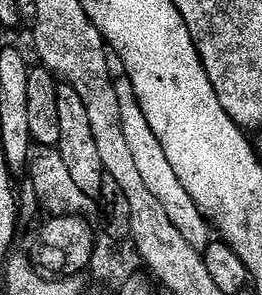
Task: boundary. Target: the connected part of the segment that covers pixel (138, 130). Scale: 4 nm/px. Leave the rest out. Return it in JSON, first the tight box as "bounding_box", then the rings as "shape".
{"bounding_box":[116,75,211,250],"shape":[[[124,75],[118,76],[116,83],[119,107],[123,111],[123,131],[127,134],[127,144],[131,146],[131,151],[135,154],[135,164],[139,166],[143,180],[147,182],[147,188],[151,190],[151,195],[155,195],[155,199],[159,199],[159,203],[163,203],[163,208],[167,211],[167,215],[171,215],[171,223],[175,223],[179,235],[183,235],[183,239],[187,239],[187,243],[191,243],[191,247],[205,250],[211,244],[209,222],[199,211],[195,199],[191,199],[191,195],[187,195],[183,183],[179,183],[179,175],[175,175],[175,167],[171,167],[171,163],[167,163],[167,155],[163,152],[159,139],[155,139],[155,135],[151,131],[151,123],[147,123],[147,119],[139,107],[133,84]]]}

